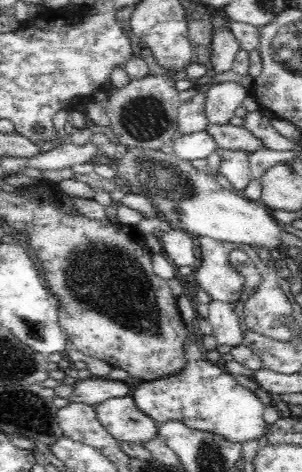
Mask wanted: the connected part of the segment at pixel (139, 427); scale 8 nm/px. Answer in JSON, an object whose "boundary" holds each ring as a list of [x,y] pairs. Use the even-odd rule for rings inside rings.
{"boundary":[[[131,394],[110,398],[96,404],[97,418],[118,441],[130,441],[144,445],[146,441],[156,439],[158,425],[140,413]]]}

